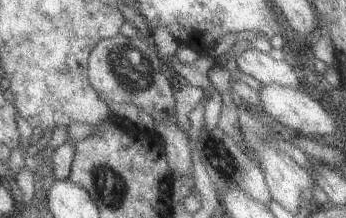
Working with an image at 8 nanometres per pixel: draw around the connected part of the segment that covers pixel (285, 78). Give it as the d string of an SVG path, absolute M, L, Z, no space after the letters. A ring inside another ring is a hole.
M240 50L234 52L236 64L240 72L256 78L264 86L282 86L282 88L302 88L304 80L300 80L300 70L292 68L284 60L274 60L270 54L258 50Z

